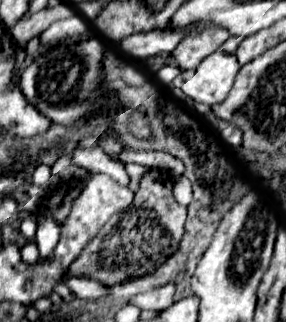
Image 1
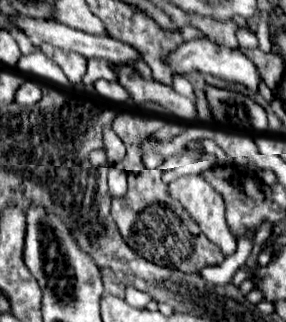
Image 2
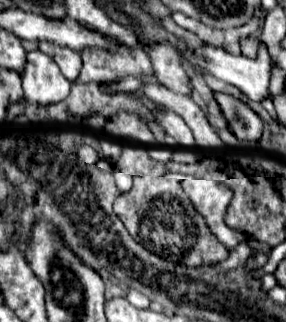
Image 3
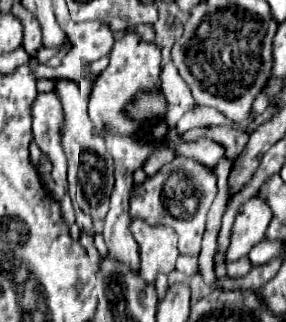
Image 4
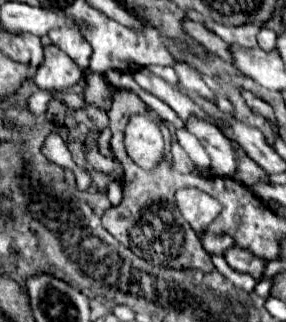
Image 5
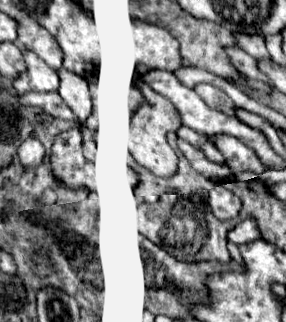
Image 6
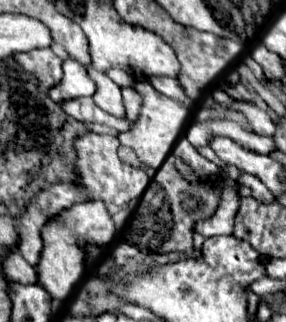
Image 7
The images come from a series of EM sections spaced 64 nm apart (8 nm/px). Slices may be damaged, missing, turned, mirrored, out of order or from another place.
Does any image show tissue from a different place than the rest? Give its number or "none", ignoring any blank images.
4

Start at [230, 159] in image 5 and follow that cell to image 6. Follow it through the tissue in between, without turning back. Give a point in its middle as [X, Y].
[240, 159]

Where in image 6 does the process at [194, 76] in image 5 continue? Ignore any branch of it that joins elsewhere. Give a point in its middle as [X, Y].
[213, 96]

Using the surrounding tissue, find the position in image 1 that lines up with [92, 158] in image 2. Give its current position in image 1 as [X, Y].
[189, 167]

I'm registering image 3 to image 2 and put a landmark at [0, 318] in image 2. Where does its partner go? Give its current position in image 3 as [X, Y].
[2, 316]

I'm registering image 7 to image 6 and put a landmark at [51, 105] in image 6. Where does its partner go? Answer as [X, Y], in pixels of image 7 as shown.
[79, 108]

